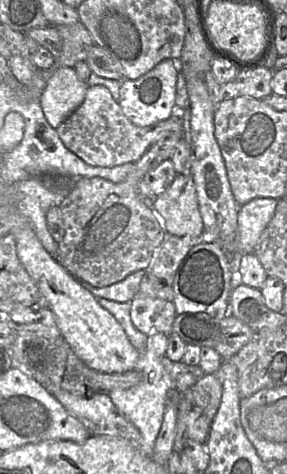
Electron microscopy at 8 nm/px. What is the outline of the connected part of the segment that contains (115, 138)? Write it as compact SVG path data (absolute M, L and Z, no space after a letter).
M87 86L81 105L57 128L57 134L64 146L91 166L114 167L135 163L157 141L175 132L182 132L182 115L186 110L177 110L170 118L156 124L139 127L122 112L104 86Z

